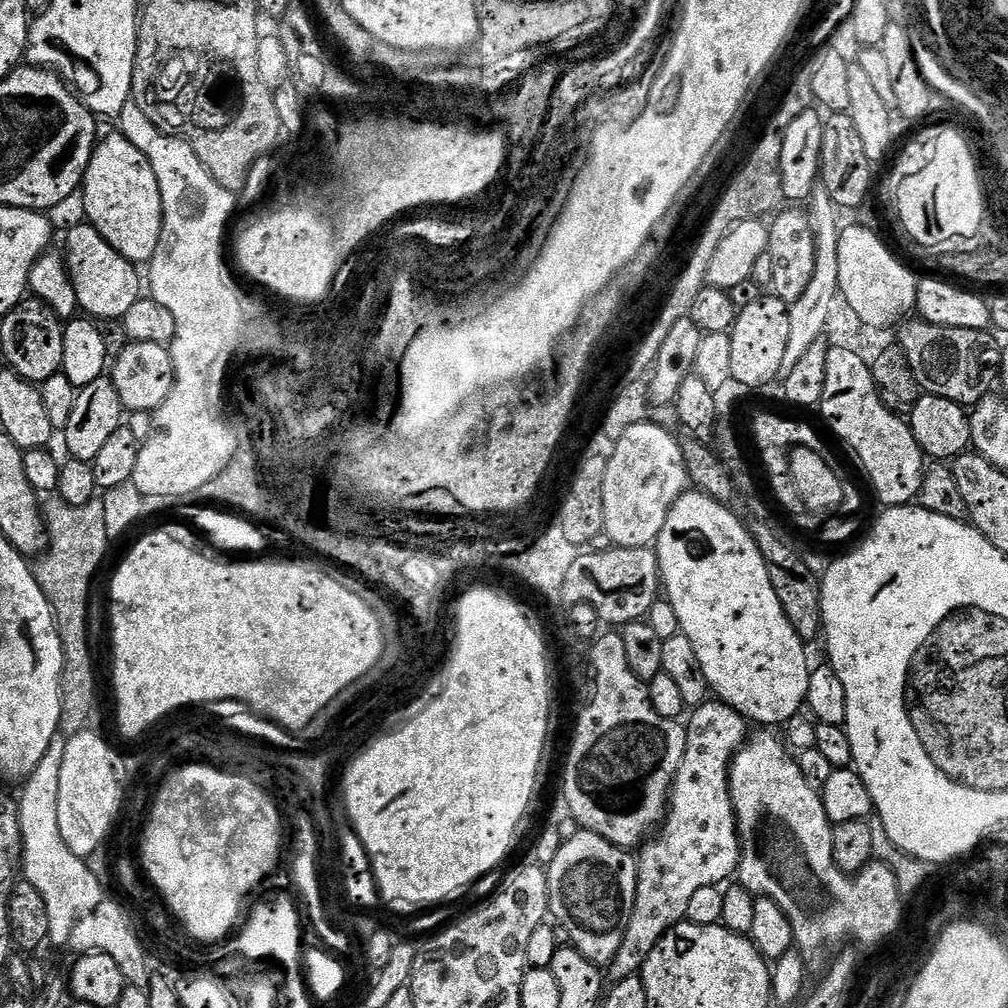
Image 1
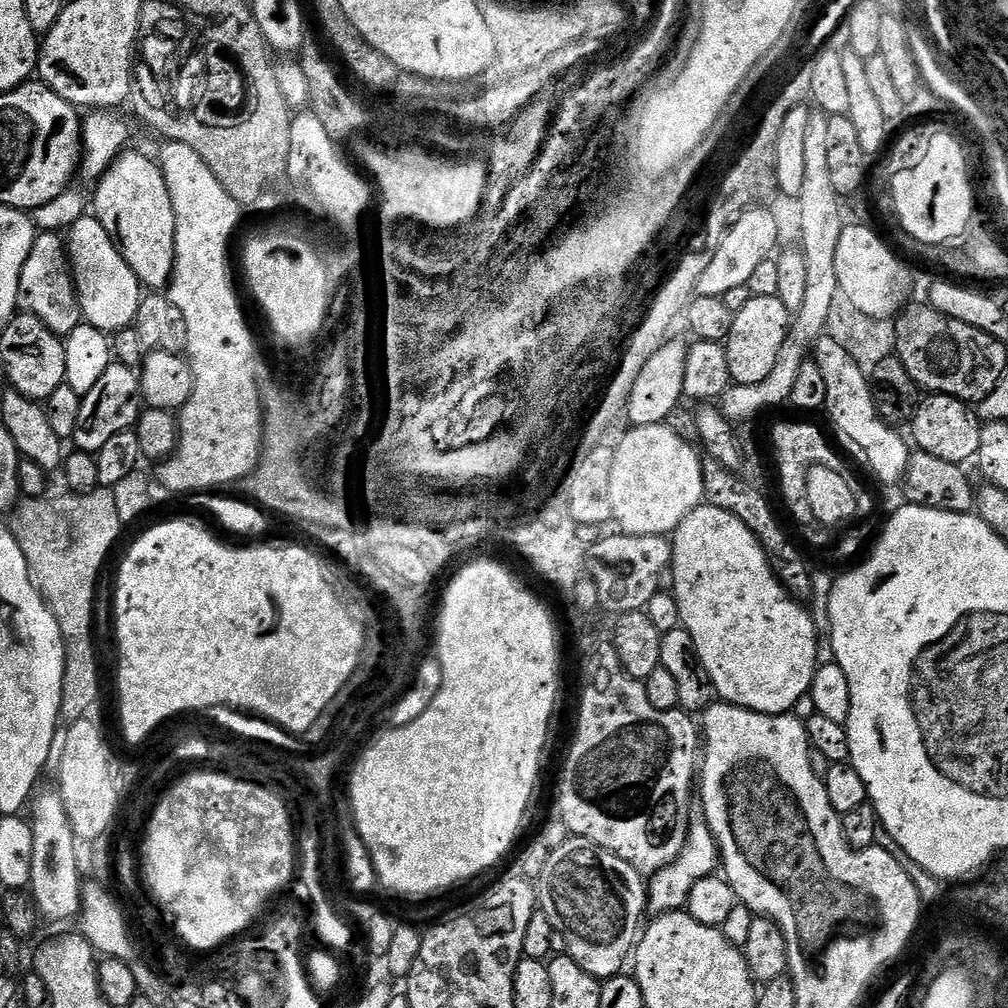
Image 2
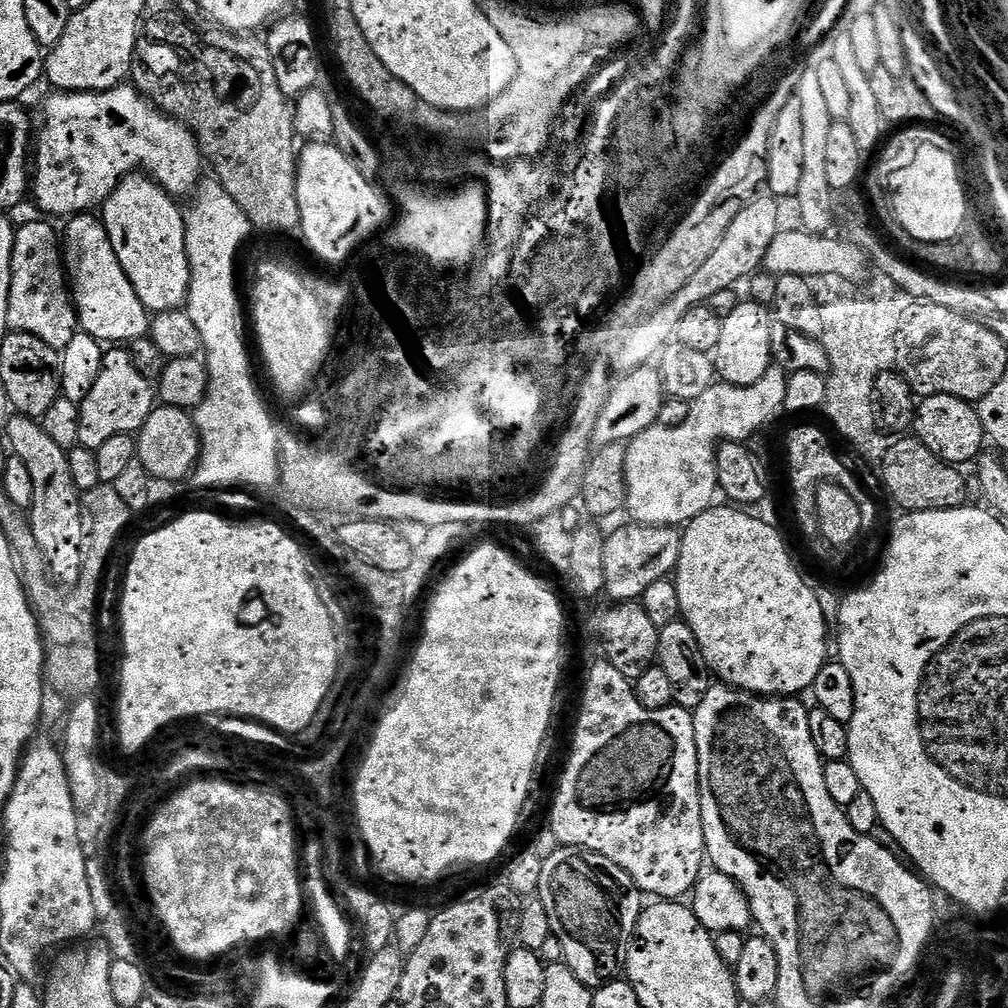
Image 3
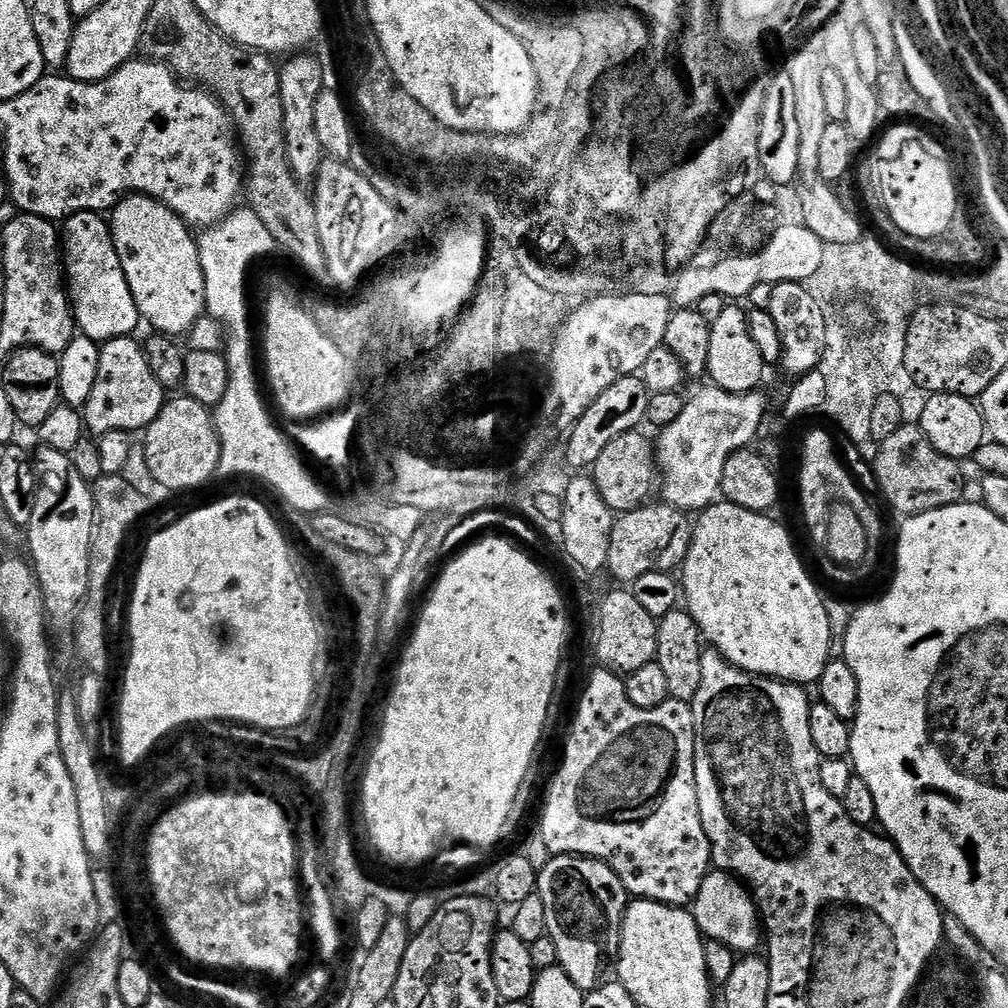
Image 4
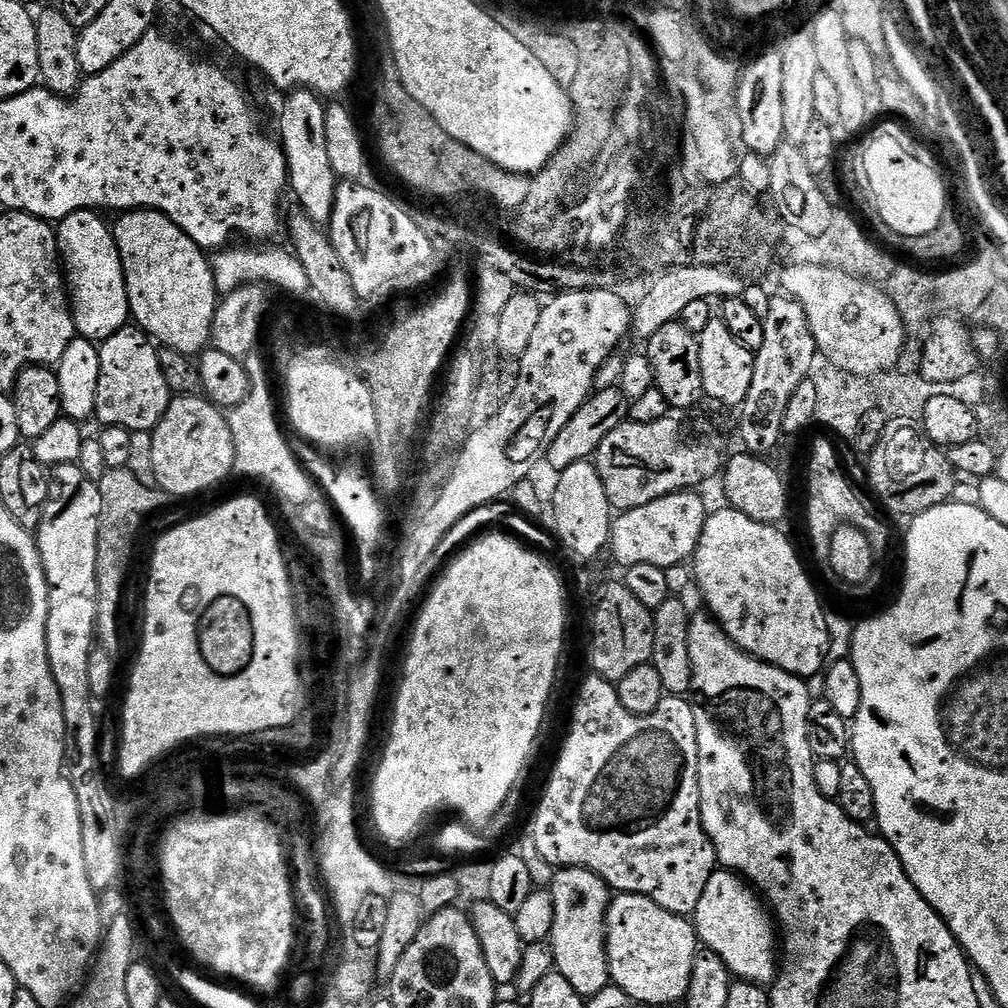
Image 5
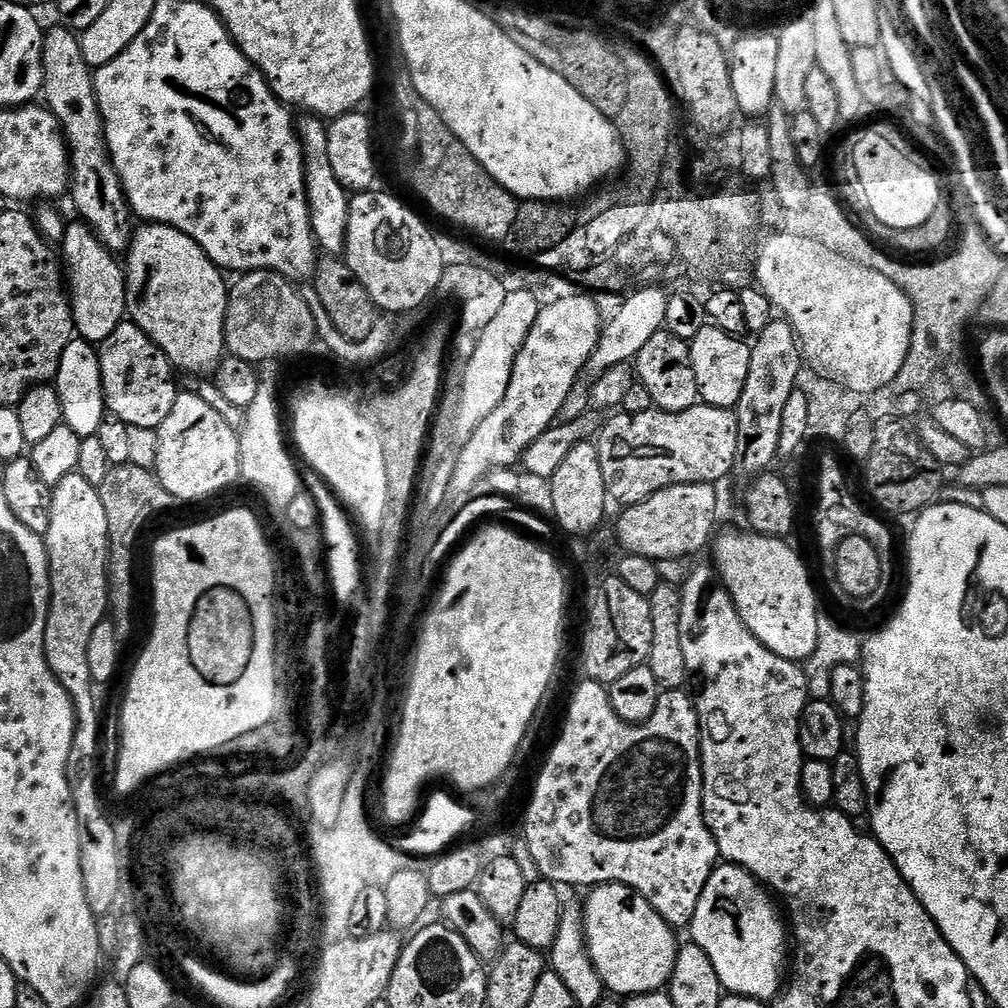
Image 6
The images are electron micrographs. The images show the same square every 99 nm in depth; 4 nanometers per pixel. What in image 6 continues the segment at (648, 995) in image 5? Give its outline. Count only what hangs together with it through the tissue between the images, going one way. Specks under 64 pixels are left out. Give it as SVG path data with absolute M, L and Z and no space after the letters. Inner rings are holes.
M598 884L587 896L588 901L583 901L582 904L584 943L588 945L588 956L598 970L605 989L620 998L667 989L678 949L677 933L672 925L664 921L662 914L658 914L658 910L654 910L654 906L650 906L650 902L642 898L642 894L625 884Z

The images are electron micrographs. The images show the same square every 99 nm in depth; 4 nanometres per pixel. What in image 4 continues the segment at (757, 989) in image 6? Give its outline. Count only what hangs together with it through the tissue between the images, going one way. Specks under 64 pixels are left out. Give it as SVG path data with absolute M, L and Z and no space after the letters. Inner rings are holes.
M719 870L709 871L694 901L696 925L709 940L722 942L737 954L752 954L762 944L762 921L751 892L737 877Z

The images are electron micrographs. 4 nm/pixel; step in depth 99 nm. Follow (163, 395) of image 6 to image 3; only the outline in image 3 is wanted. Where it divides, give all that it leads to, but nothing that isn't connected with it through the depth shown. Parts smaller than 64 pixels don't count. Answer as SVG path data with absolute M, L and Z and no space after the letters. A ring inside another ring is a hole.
M112 346L107 349L102 358L102 370L98 370L98 378L94 381L94 386L86 398L79 401L80 417L78 418L78 438L79 447L96 449L102 446L102 442L107 442L109 438L114 438L114 434L136 434L140 427L150 418L152 409L157 407L158 396L154 391L153 381L146 377L134 366L134 358L130 358L128 348L124 346Z

